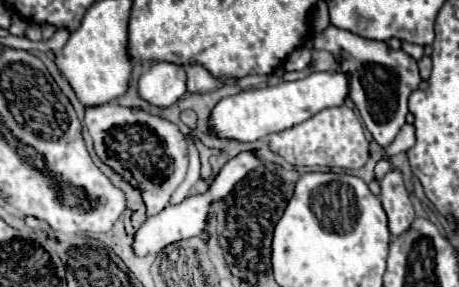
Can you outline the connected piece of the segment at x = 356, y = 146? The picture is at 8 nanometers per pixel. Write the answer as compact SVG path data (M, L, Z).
M345 105L323 109L315 117L291 129L271 133L269 143L271 149L281 157L285 157L291 165L307 165L307 167L325 165L325 167L341 167L341 169L361 169L369 159L369 143L365 139L365 129L357 119L357 115Z

